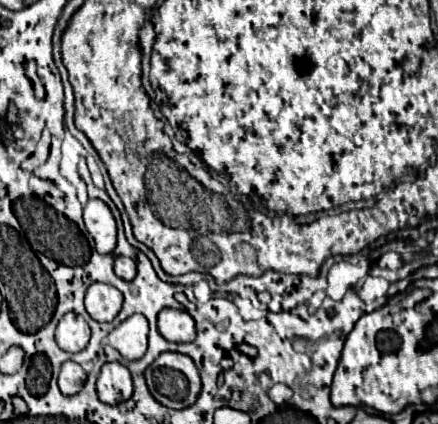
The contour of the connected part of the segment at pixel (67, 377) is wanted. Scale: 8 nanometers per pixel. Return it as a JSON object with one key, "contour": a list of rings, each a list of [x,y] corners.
{"contour":[[[66,361],[60,369],[58,387],[64,395],[74,395],[84,387],[86,377],[88,377],[88,373],[82,369],[82,365],[78,365],[74,361]]]}

